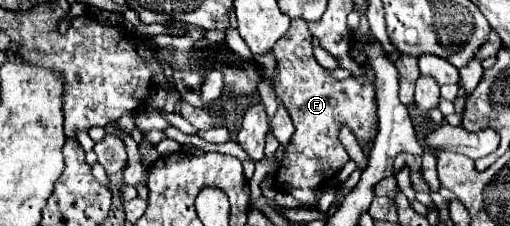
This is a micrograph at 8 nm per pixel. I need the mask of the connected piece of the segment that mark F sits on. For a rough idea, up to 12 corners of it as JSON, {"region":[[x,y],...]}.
{"region":[[304,19],[276,43],[296,127],[276,183],[302,205],[348,161],[338,127],[376,137],[366,77],[334,79]]}

